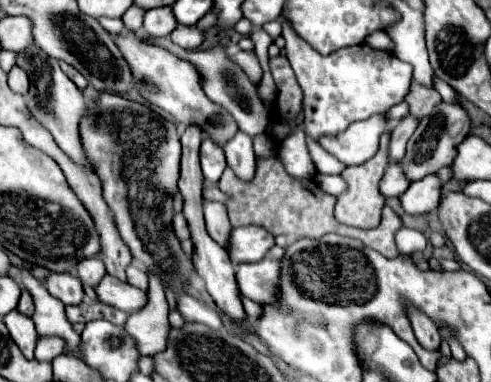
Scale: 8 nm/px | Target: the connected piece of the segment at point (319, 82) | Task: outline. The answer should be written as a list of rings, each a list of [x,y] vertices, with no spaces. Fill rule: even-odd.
[[[280,16],[280,20],[282,36],[286,40],[284,52],[304,92],[304,130],[314,140],[318,140],[322,134],[334,136],[350,122],[368,119],[372,114],[384,114],[392,106],[400,104],[408,94],[412,66],[400,62],[390,52],[360,44],[322,56],[292,30],[292,24],[284,16]]]

